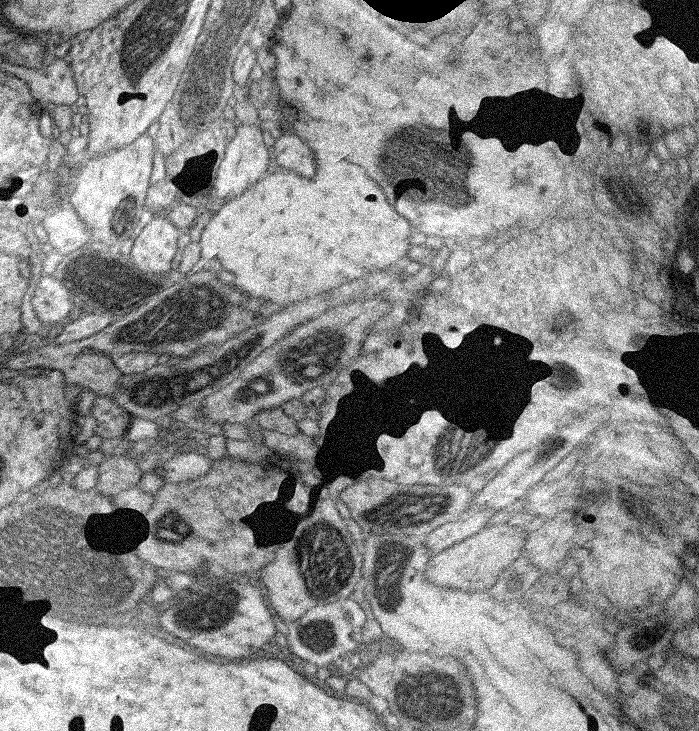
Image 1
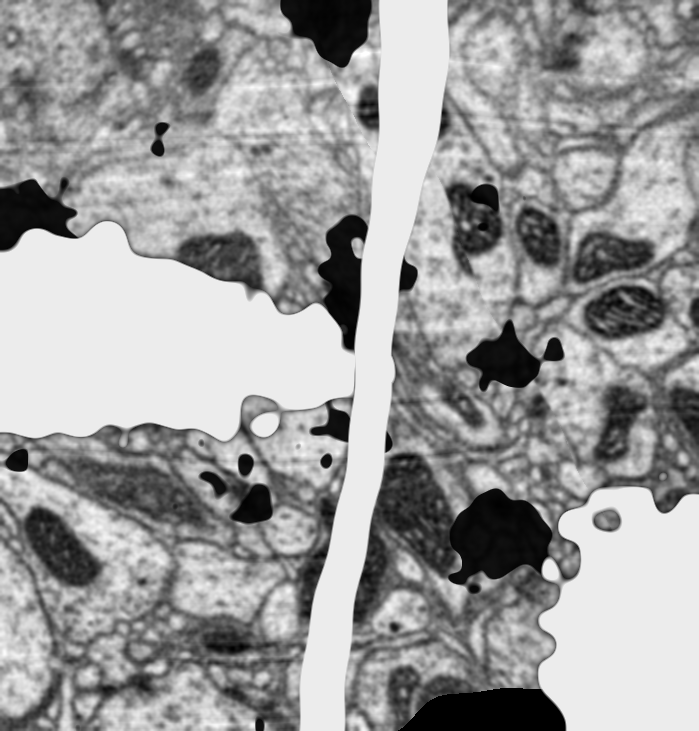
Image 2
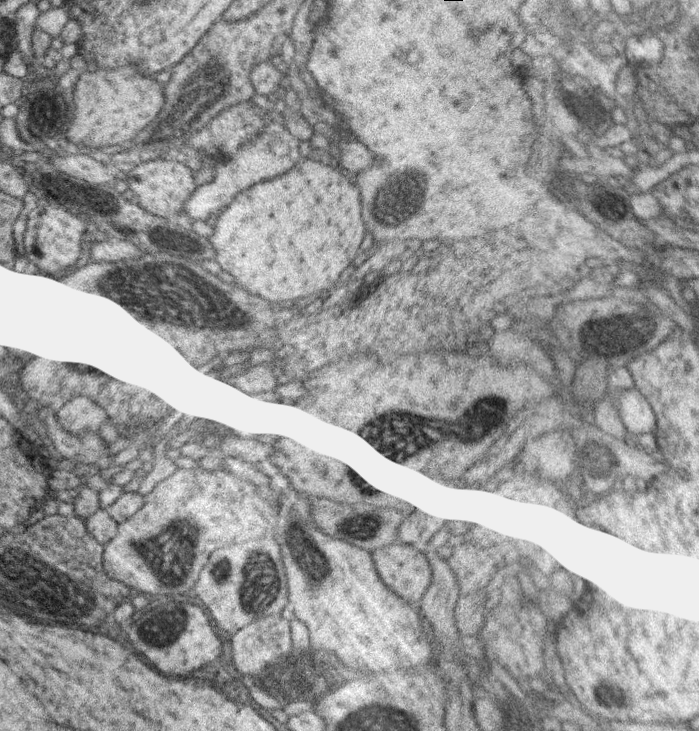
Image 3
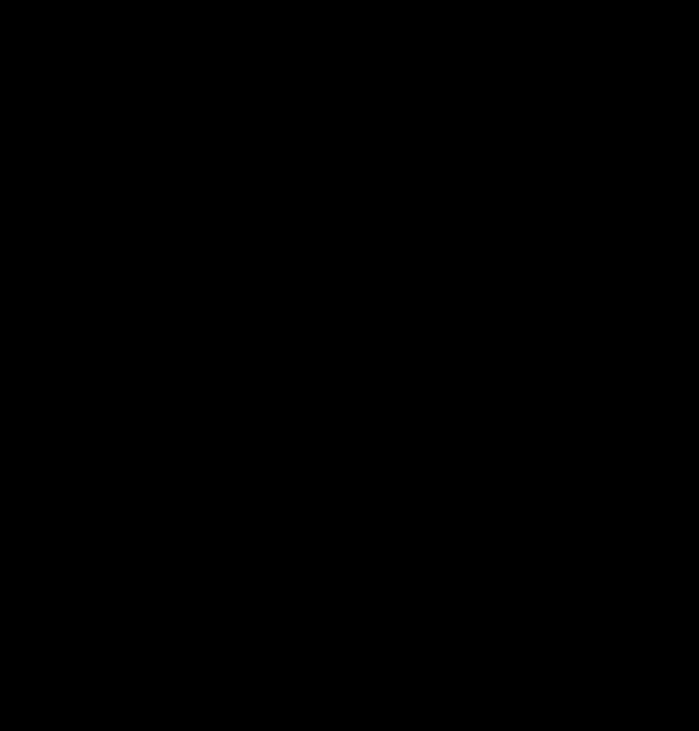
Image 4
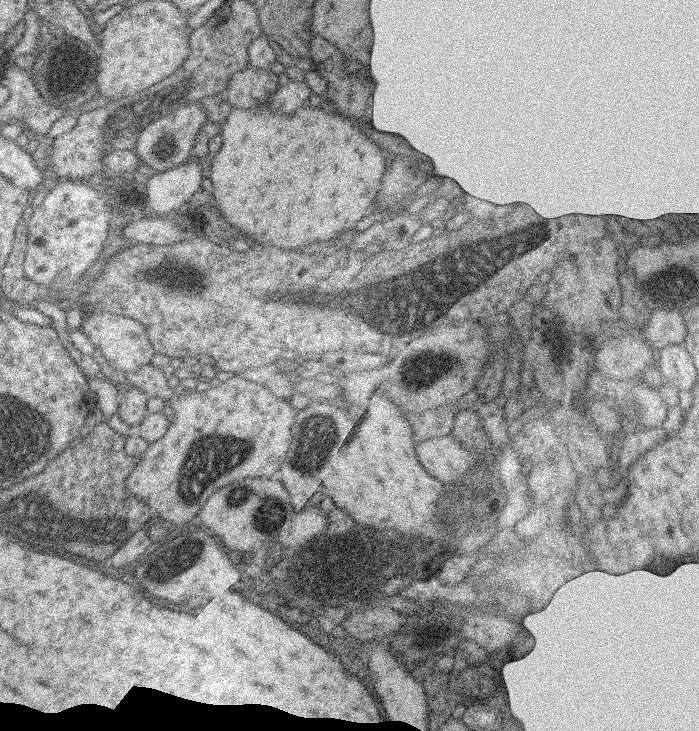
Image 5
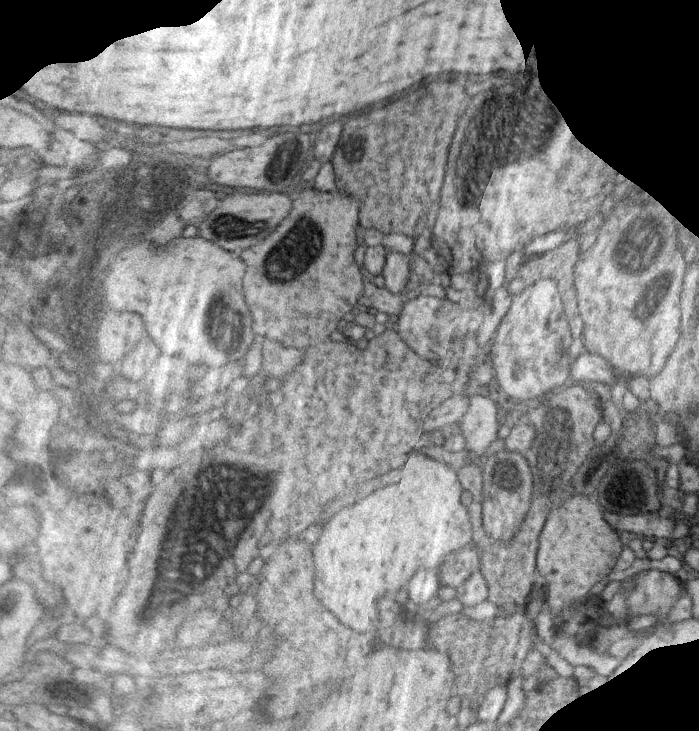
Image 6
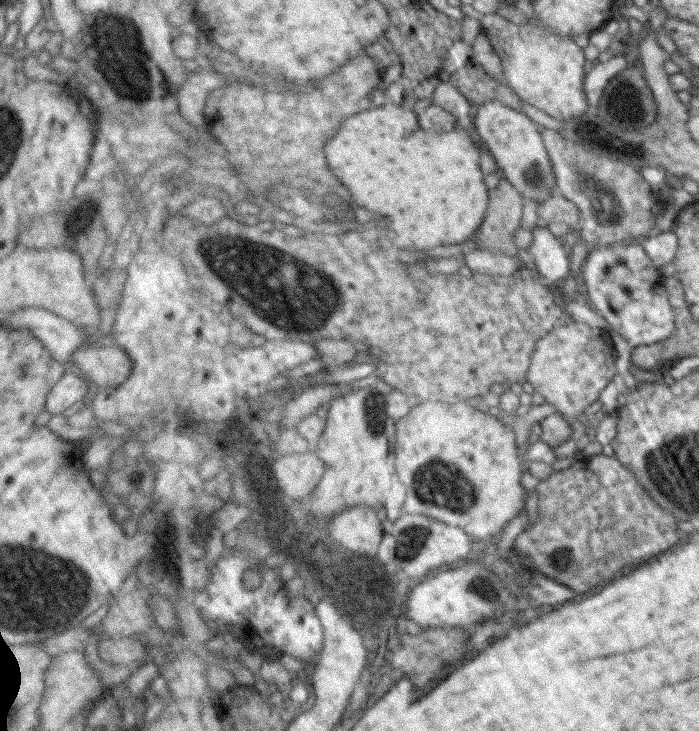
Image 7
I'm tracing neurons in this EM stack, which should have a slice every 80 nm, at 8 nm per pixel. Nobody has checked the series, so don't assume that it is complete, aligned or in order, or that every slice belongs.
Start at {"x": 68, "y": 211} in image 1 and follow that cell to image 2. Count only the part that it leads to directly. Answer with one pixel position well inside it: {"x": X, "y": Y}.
{"x": 280, "y": 621}

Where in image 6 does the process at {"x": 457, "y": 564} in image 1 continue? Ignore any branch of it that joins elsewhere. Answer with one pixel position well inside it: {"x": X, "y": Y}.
{"x": 115, "y": 333}

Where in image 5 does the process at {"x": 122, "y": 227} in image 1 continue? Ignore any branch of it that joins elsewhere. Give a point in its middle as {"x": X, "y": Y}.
{"x": 144, "y": 43}

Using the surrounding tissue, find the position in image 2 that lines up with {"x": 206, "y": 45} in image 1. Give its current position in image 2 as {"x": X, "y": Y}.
{"x": 90, "y": 485}

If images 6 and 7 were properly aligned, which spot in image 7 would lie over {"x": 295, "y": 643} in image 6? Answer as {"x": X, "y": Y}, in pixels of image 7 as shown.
{"x": 279, "y": 151}

